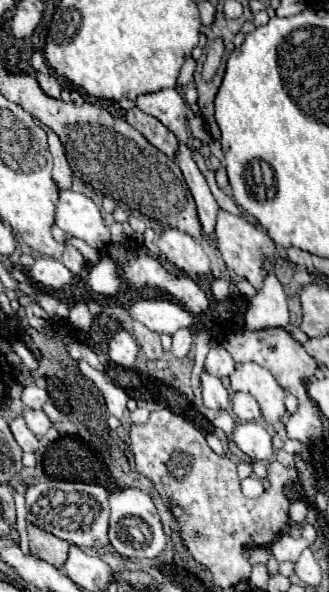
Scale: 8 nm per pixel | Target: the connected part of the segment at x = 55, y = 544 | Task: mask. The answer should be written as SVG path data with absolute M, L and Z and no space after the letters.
M28 524L28 536L30 536L30 552L36 558L40 558L56 568L64 566L68 548L70 548L70 544L66 540L60 540L54 534L48 534L42 528L32 526L32 524Z

